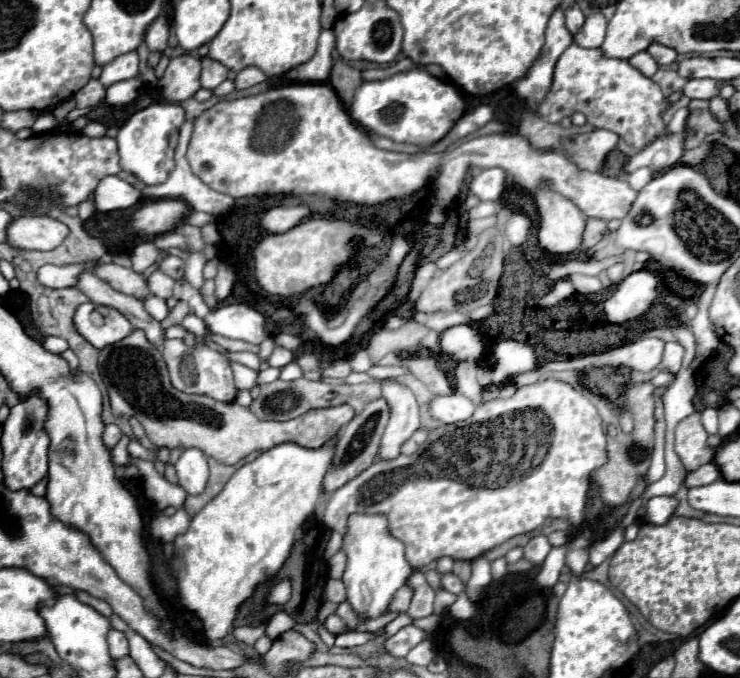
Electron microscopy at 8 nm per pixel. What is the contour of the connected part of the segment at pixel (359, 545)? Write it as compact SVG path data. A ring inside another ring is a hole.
M350 514L342 548L348 558L342 576L348 590L348 602L364 616L378 618L386 612L396 590L404 586L414 572L404 558L404 544L388 532L388 520L384 514Z

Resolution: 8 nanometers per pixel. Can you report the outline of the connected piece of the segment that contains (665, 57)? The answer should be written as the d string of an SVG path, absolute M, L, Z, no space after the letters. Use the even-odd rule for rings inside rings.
M652 44L652 46L648 48L648 52L650 52L650 56L652 56L660 66L668 66L668 64L676 62L676 58L678 58L678 52L676 52L676 50L672 50L672 48L668 48L668 46L662 46L662 44Z

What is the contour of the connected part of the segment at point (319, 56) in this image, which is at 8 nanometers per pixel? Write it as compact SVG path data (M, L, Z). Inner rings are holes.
M322 30L318 50L314 58L298 68L292 70L294 82L324 82L330 78L330 68L332 68L332 50L334 50L336 38L332 30Z

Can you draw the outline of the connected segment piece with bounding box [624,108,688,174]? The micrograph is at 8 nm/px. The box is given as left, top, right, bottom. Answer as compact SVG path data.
M680 108L668 124L668 134L656 138L644 150L634 154L624 164L624 174L630 174L630 172L642 168L642 166L648 166L654 172L660 172L660 170L666 170L670 166L674 166L676 162L680 162L680 158L684 154L682 132L684 132L686 118L688 118L688 108Z

